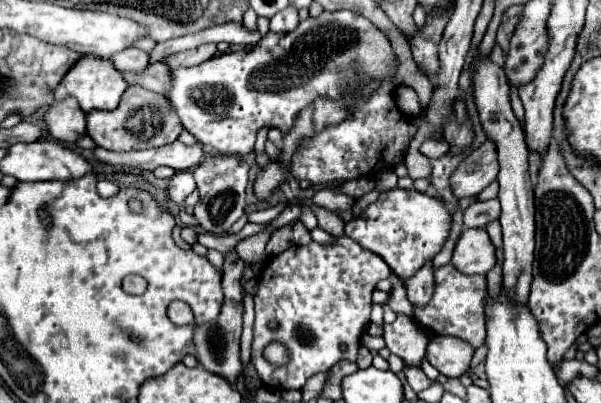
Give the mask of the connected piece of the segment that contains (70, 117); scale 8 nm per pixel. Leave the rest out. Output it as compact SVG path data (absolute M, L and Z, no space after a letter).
M70 97L50 105L46 113L46 125L50 135L66 145L76 143L86 135L86 115Z

